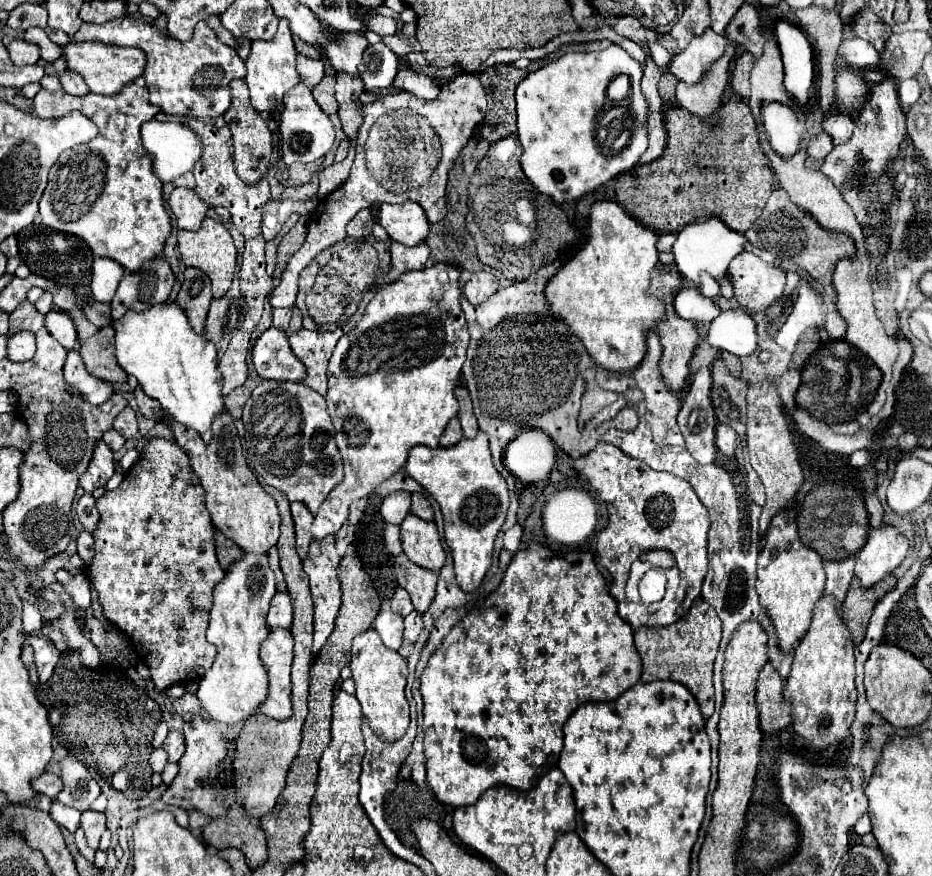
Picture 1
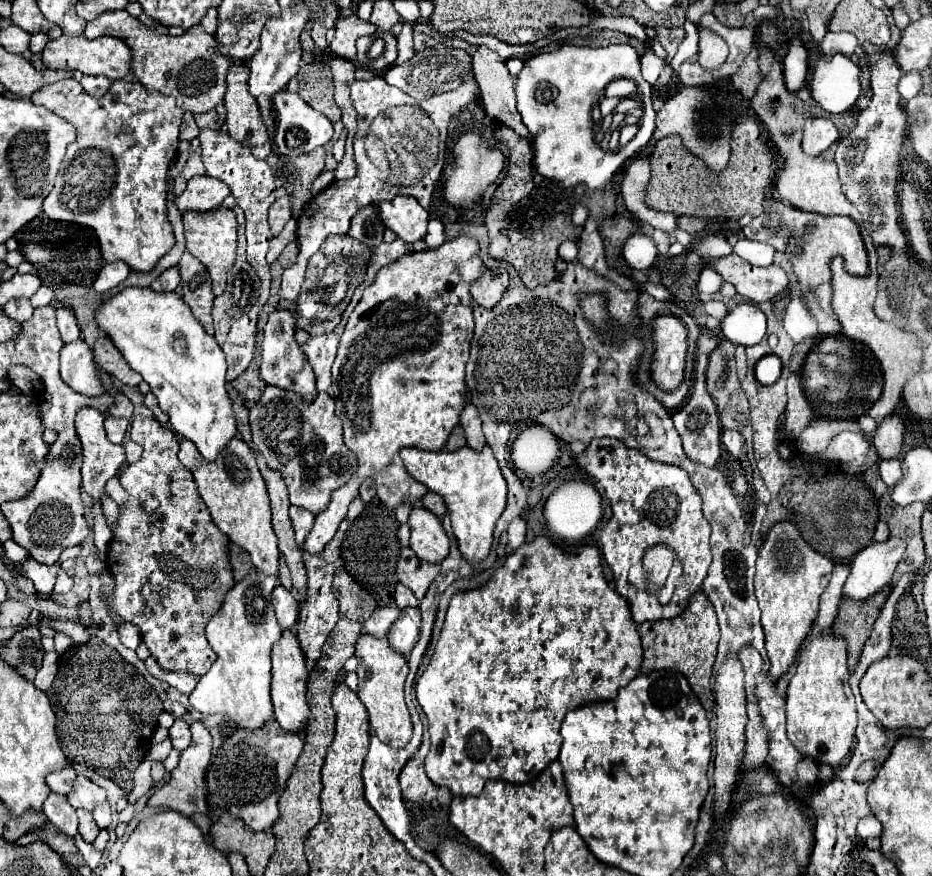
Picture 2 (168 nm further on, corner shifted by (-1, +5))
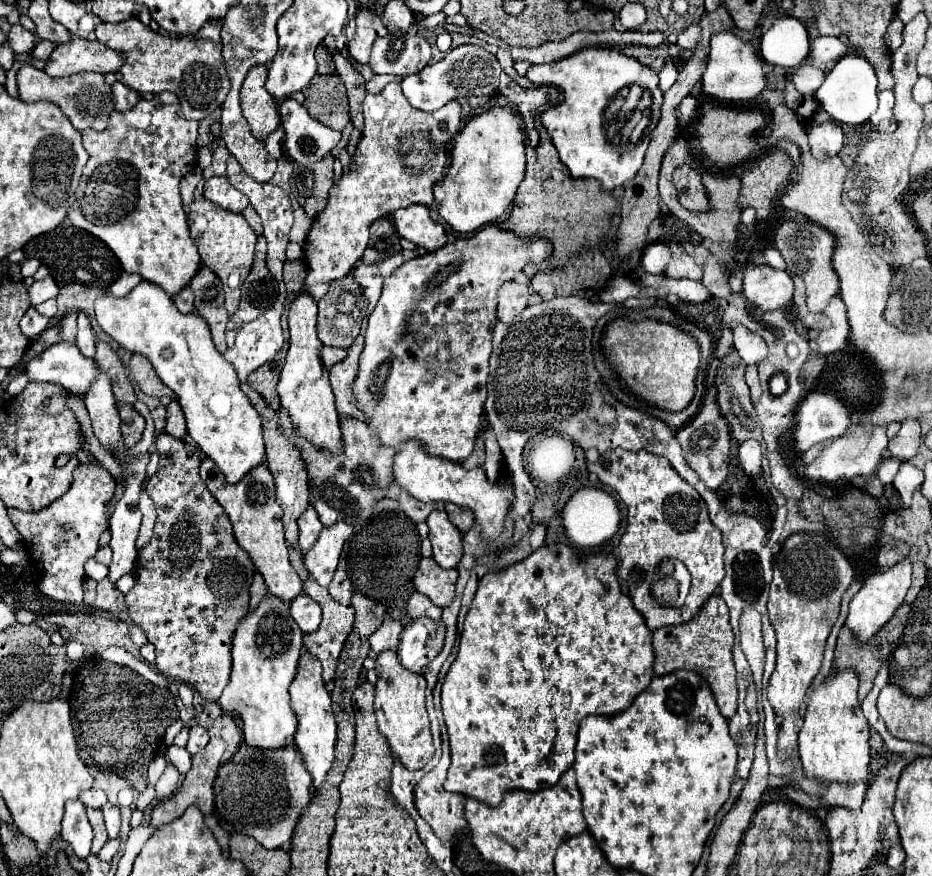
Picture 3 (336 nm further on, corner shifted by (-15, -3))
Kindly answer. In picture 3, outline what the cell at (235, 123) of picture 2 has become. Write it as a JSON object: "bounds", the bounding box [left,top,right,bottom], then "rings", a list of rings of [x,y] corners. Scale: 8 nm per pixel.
{"bounds":[241,66,279,140],"rings":[[[255,66],[249,70],[241,88],[241,108],[243,116],[257,140],[265,140],[271,132],[279,128],[277,102],[265,90],[267,68]]]}

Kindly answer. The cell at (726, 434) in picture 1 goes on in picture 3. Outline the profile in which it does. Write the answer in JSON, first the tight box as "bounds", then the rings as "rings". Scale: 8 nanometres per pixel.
{"bounds":[739,440,761,476],"rings":[[[745,440],[739,446],[739,460],[749,476],[761,472],[761,444],[757,440]]]}

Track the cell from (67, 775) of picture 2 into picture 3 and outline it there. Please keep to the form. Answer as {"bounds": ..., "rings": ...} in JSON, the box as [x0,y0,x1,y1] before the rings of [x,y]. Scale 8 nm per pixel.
{"bounds":[79,788,107,808],"rings":[[[91,788],[91,790],[85,790],[79,794],[79,800],[85,804],[85,806],[91,806],[91,808],[101,808],[105,802],[107,802],[107,796],[103,790],[97,790],[97,788]]]}

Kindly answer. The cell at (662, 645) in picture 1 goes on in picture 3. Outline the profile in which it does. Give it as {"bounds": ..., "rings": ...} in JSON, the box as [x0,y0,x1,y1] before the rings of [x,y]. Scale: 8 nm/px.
{"bounds":[653,596,737,720],"rings":[[[711,596],[699,614],[679,626],[663,626],[653,632],[655,650],[655,674],[665,676],[675,670],[695,670],[703,680],[707,680],[721,714],[729,720],[737,710],[737,686],[735,686],[735,666],[733,666],[733,630],[729,624],[727,604],[719,596]]]}

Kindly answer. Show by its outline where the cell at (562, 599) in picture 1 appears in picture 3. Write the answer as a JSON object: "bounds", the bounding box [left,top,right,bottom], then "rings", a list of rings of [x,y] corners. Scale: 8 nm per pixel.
{"bounds":[441,544,655,806],"rings":[[[551,544],[551,546],[541,546],[537,552],[509,566],[503,572],[491,572],[483,576],[475,592],[475,598],[469,606],[469,612],[465,616],[457,658],[451,664],[441,688],[441,710],[445,716],[449,742],[451,742],[451,766],[445,780],[445,788],[449,792],[459,792],[467,798],[475,798],[485,804],[499,806],[503,792],[507,790],[537,792],[553,786],[557,778],[573,766],[579,722],[589,714],[617,714],[627,710],[627,706],[631,706],[631,702],[649,686],[653,678],[653,660],[655,660],[653,646],[651,646],[651,630],[647,628],[641,612],[633,606],[633,600],[621,592],[621,586],[615,576],[615,568],[617,568],[617,560],[611,554],[601,554],[601,552],[583,554],[567,544]]]}

